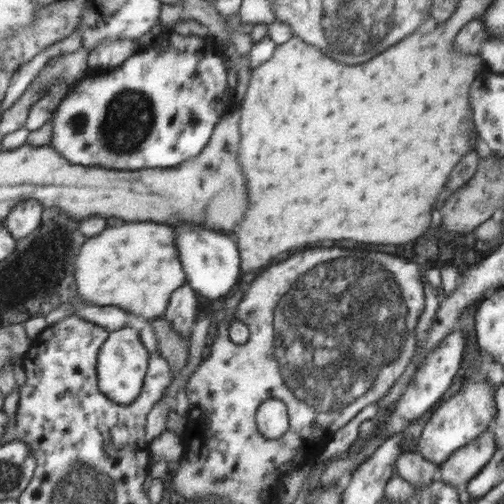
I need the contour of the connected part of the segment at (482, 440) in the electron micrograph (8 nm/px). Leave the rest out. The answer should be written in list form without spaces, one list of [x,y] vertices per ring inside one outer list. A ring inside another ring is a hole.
[[[490,426],[476,440],[457,449],[447,461],[438,465],[439,480],[453,486],[471,481],[488,464],[495,450],[496,435]]]

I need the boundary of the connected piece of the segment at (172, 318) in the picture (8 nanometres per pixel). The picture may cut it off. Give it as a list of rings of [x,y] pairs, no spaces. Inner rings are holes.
[[[189,283],[185,284],[172,294],[172,300],[163,318],[173,323],[173,327],[183,334],[183,337],[190,338],[191,326],[195,324],[199,311],[197,304],[199,300],[197,300],[195,289]]]

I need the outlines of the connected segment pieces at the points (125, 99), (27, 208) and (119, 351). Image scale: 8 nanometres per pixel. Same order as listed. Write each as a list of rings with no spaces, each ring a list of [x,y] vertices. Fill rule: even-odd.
[[[171,32],[167,42],[157,48],[142,49],[135,56],[126,58],[119,67],[83,76],[68,88],[52,118],[50,146],[69,162],[85,167],[131,171],[176,169],[185,161],[201,156],[207,149],[216,126],[235,104],[234,98],[225,58],[217,56],[215,48],[203,37]]]
[[[25,200],[17,202],[13,212],[9,214],[5,222],[7,230],[11,232],[17,242],[31,236],[43,222],[44,207],[37,200]]]
[[[130,325],[110,332],[107,342],[101,347],[98,361],[100,392],[123,406],[133,404],[144,390],[150,367],[150,354],[140,335],[140,326]]]

